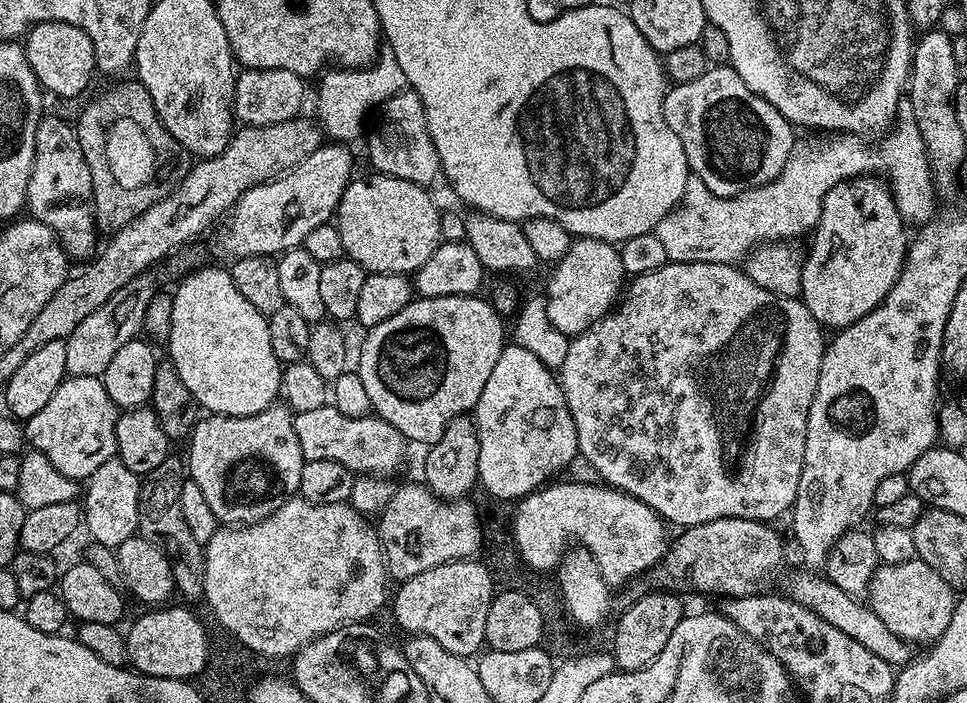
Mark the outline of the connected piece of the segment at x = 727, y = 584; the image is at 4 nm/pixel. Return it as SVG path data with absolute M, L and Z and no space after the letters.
M714 518L714 522L702 522L701 524L694 524L683 529L684 532L680 537L671 541L670 547L664 554L663 560L658 561L654 567L648 569L647 579L652 579L657 589L660 590L680 590L676 588L684 588L689 584L692 588L697 588L700 592L721 592L721 597L731 598L733 596L755 596L757 594L764 594L769 591L768 586L780 571L784 568L784 540L775 532L771 523L762 520L751 520L750 518Z

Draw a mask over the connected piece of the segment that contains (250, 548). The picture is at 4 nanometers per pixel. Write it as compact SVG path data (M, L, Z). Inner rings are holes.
M299 498L288 500L273 516L258 521L257 524L245 524L243 526L217 527L214 538L204 545L204 594L203 599L208 600L216 620L232 636L237 636L246 647L260 656L285 656L291 657L299 652L302 646L306 646L311 640L332 632L335 628L341 628L343 624L355 624L367 621L380 607L385 607L384 580L386 581L386 569L384 567L384 550L380 547L380 537L377 529L370 525L369 517L353 510L351 503L346 504L311 504Z

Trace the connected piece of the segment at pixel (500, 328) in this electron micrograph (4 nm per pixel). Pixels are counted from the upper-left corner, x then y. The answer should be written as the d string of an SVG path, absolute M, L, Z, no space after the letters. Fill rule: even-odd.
M479 295L451 296L450 298L416 298L402 310L398 310L398 314L394 314L394 318L386 318L386 322L374 326L365 335L368 337L365 338L364 345L360 348L360 365L358 365L362 386L366 386L366 394L370 397L372 403L372 412L381 416L386 422L390 422L390 426L394 426L404 435L405 441L417 440L418 443L424 444L423 446L435 444L442 438L443 431L446 430L447 424L452 419L456 416L471 413L475 409L478 398L482 398L482 390L486 386L490 374L494 371L494 366L498 362L498 354L502 354L502 350L506 346L506 339L504 340L505 317L497 312L487 299L480 299Z

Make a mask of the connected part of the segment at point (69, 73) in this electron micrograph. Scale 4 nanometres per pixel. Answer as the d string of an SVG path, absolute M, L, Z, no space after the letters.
M44 20L41 24L33 24L23 37L22 47L30 62L30 70L34 70L34 78L45 93L80 96L87 90L92 72L97 71L94 46L90 38L78 26L70 26L70 22Z

